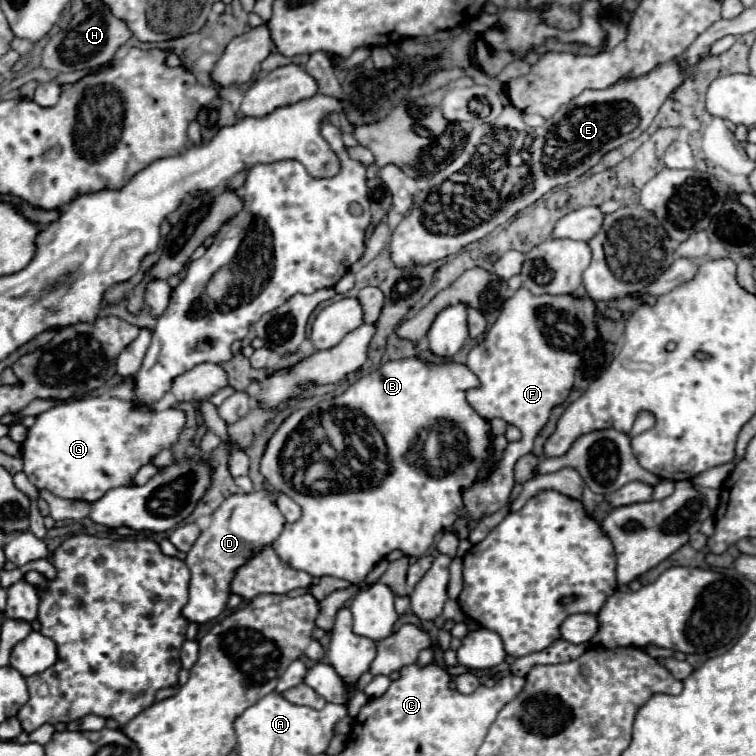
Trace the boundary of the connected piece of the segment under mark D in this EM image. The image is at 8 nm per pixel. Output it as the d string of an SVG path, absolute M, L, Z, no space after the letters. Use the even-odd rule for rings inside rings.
M251 491L239 493L225 499L219 509L213 513L213 521L209 529L205 529L191 551L187 553L187 567L191 571L189 583L189 603L183 607L183 617L191 623L207 623L215 619L227 605L229 599L229 583L237 567L241 567L249 555L257 553L265 545L271 545L285 525L285 517L277 509L271 493Z

